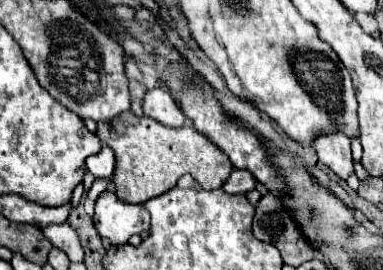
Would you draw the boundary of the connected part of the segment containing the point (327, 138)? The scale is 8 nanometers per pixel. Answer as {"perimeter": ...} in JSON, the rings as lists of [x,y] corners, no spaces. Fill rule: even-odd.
{"perimeter":[[[324,134],[316,138],[314,146],[320,162],[324,162],[332,172],[336,172],[342,180],[348,180],[354,174],[354,162],[350,154],[350,140],[344,134]]]}

